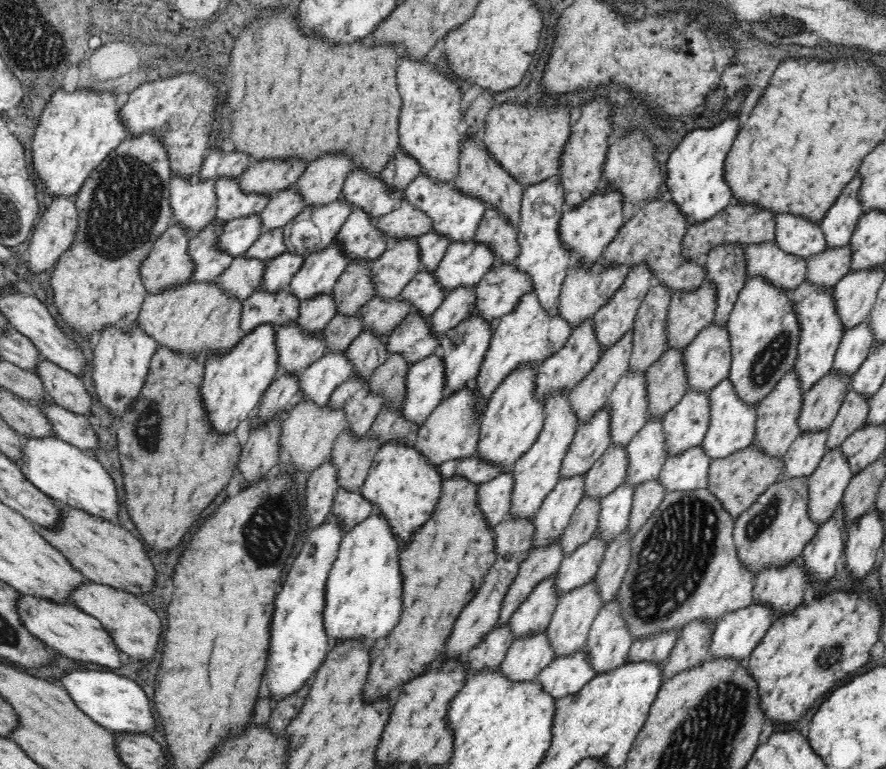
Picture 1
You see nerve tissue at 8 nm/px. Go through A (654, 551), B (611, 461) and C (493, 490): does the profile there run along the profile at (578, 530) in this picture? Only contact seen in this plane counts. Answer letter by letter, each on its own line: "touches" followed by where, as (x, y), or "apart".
A: apart
B: touches (591, 498)
C: apart

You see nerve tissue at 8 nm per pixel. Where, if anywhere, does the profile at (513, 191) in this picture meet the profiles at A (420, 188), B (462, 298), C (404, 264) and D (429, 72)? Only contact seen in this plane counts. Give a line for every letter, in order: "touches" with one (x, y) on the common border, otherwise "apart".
A: touches (468, 196)
B: apart
C: apart
D: touches (458, 161)

